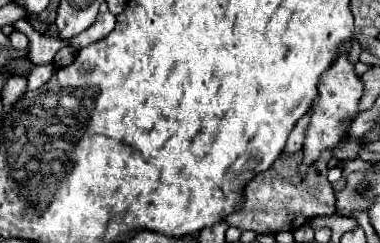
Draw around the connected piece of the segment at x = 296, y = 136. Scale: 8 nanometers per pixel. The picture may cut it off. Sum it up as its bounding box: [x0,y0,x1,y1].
[283,113,309,155]

